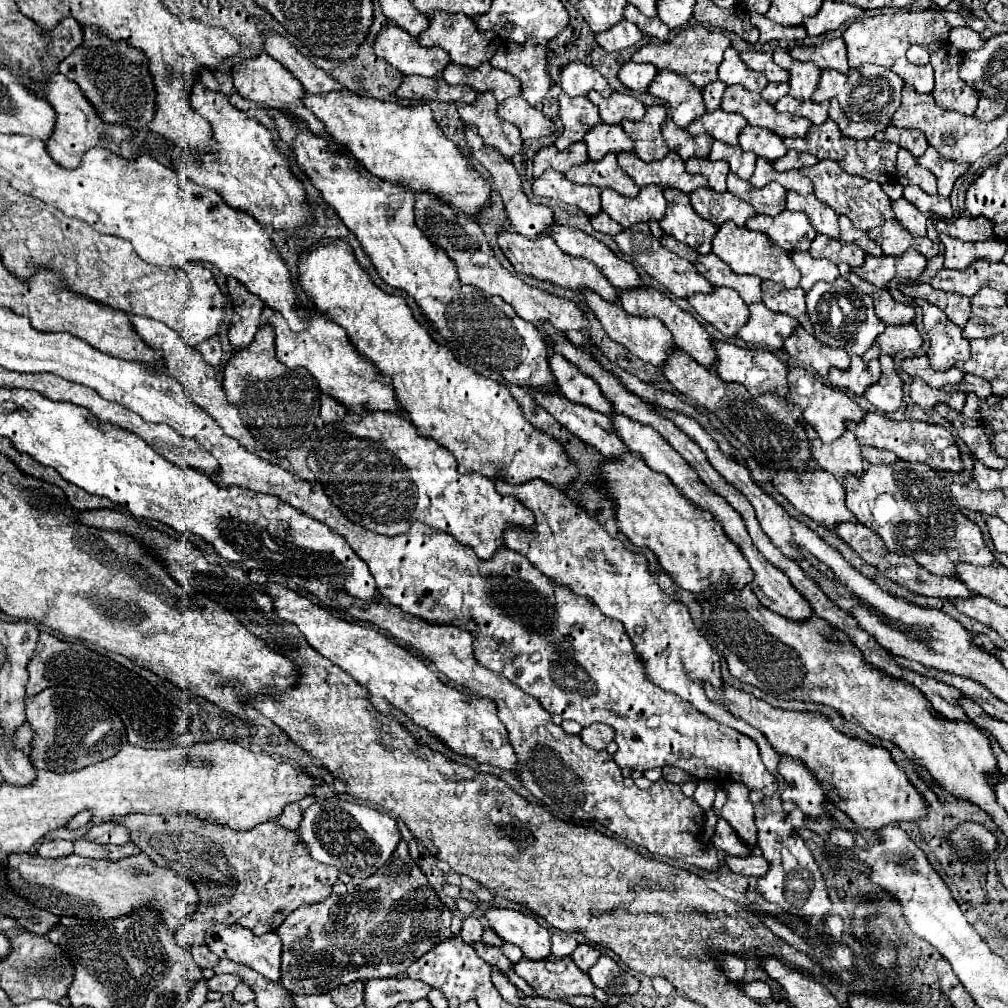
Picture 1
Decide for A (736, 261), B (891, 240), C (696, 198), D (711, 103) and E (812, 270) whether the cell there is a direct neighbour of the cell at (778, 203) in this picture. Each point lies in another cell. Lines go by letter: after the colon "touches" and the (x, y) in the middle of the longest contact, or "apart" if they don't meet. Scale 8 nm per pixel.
A: apart
B: apart
C: touches (742, 200)
D: apart
E: apart

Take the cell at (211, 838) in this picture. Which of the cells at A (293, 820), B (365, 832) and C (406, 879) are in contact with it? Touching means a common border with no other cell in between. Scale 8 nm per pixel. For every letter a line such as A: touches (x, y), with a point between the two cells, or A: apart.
A: touches (286, 827)
B: touches (313, 857)
C: touches (300, 906)

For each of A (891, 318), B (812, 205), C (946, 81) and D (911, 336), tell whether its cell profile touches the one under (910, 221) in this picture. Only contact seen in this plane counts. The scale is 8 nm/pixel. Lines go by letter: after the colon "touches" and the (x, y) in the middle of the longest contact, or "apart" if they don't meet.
A: apart
B: apart
C: apart
D: apart

